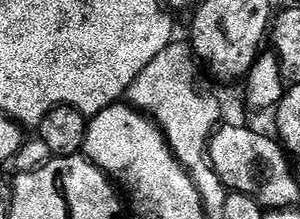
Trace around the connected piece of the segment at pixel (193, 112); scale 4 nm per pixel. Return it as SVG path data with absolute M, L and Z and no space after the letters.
M173 40L171 45L158 51L158 55L150 59L142 75L138 75L134 83L130 83L126 101L131 108L143 111L160 126L172 153L181 163L186 163L204 201L220 203L226 196L226 190L208 164L207 158L210 136L222 121L220 101L208 93L203 93L196 86L196 65L198 66L198 58L192 52L191 44L187 40Z

